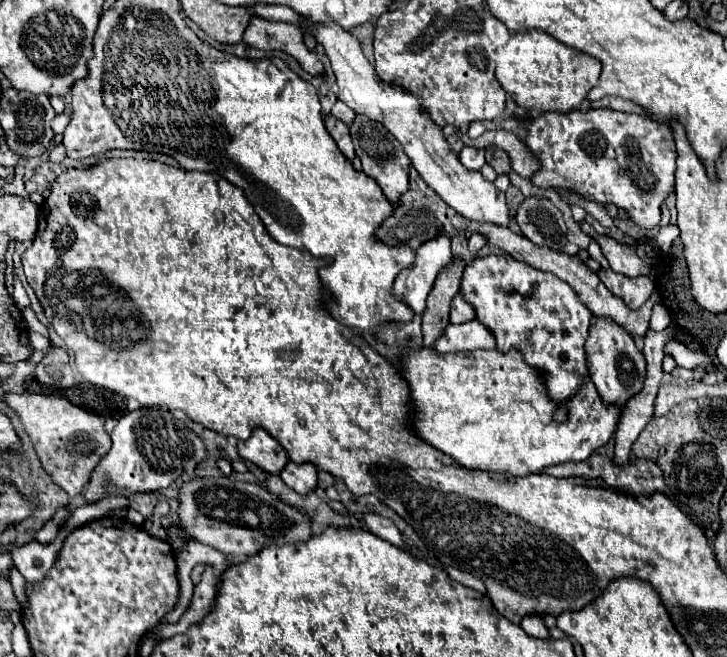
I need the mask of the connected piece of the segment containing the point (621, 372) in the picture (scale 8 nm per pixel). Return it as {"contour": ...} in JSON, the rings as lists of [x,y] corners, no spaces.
{"contour":[[[594,315],[594,321],[590,321],[586,355],[586,361],[590,365],[590,377],[606,403],[626,403],[642,389],[642,379],[646,373],[644,357],[634,345],[630,333],[626,333],[620,325],[614,325],[614,321],[610,321],[608,317]]]}

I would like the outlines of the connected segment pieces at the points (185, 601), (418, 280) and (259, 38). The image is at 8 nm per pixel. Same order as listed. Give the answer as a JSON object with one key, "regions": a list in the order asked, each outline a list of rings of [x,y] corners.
{"regions":[[[[188,539],[186,543],[182,543],[180,547],[174,547],[174,557],[176,557],[176,565],[178,565],[178,583],[180,583],[180,597],[178,597],[178,605],[164,617],[164,621],[176,623],[186,605],[190,605],[190,597],[193,596],[194,584],[190,578],[190,573],[194,569],[196,563],[208,563],[214,565],[218,569],[226,569],[230,563],[226,559],[226,555],[222,555],[220,551],[198,543],[196,539]]],[[[440,235],[416,249],[416,261],[412,267],[404,269],[394,285],[392,295],[406,303],[416,315],[424,313],[426,297],[430,289],[434,287],[434,281],[446,265],[450,265],[452,253],[450,253],[450,239],[446,235]]],[[[252,15],[250,23],[244,31],[244,41],[258,49],[284,51],[284,53],[292,55],[302,65],[304,71],[308,71],[312,75],[322,73],[322,63],[318,61],[316,53],[306,49],[304,41],[302,41],[302,29],[296,25],[282,23],[282,21],[270,21],[270,19]]]]}

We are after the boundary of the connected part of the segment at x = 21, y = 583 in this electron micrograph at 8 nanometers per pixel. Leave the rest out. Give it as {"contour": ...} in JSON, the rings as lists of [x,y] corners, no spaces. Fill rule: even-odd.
{"contour":[[[14,567],[10,571],[9,575],[10,582],[14,589],[16,600],[20,608],[25,608],[27,606],[27,598],[24,594],[25,592],[25,579],[21,573]]]}

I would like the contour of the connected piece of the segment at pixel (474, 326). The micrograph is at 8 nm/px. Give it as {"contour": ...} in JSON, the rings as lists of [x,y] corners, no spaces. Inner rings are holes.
{"contour":[[[478,319],[462,325],[448,325],[442,337],[436,341],[436,351],[440,353],[458,353],[476,349],[496,349],[494,335]]]}

